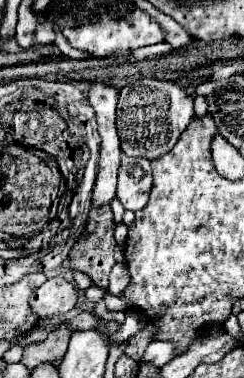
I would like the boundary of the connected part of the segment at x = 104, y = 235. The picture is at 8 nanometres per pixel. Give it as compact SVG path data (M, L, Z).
M92 205L90 215L88 215L88 223L86 223L80 239L74 243L74 247L72 247L72 251L66 259L66 267L70 271L86 273L94 281L94 285L98 285L102 289L108 287L108 275L110 275L112 267L116 265L114 227L116 227L116 223L114 223L114 217L112 217L112 209L108 205L102 205L102 207Z

